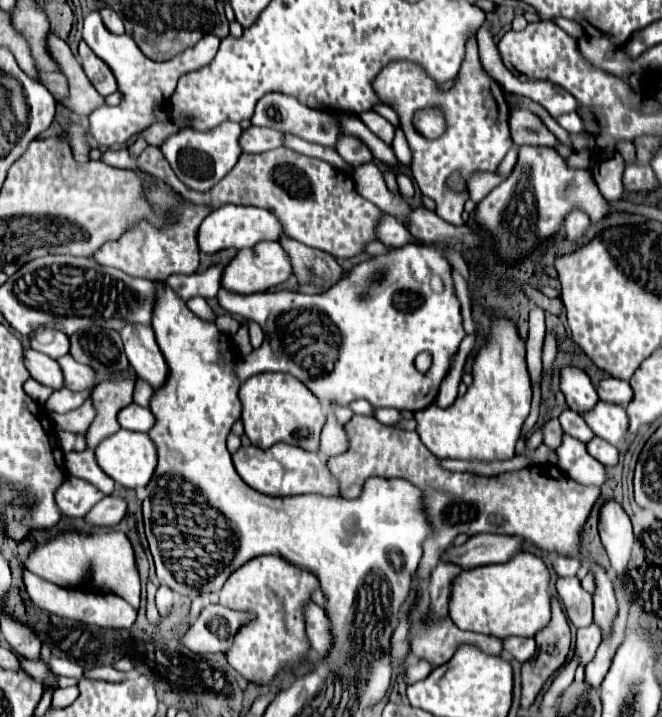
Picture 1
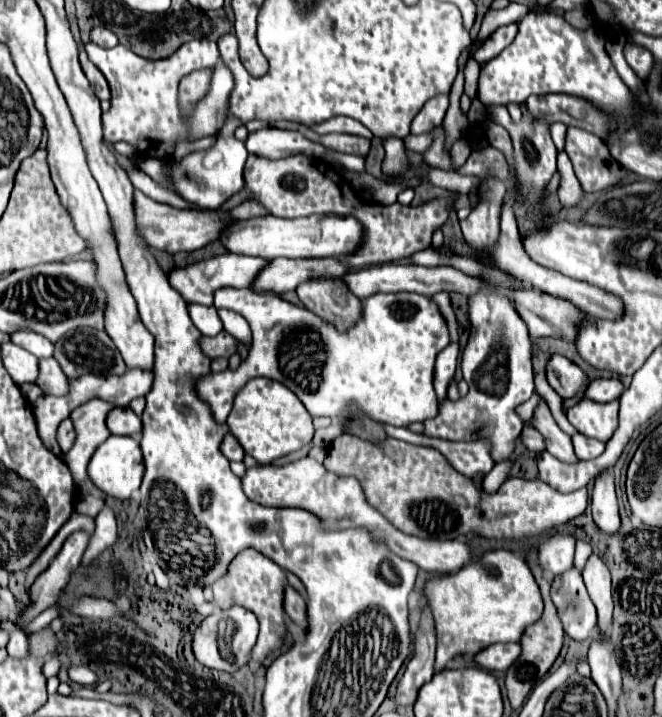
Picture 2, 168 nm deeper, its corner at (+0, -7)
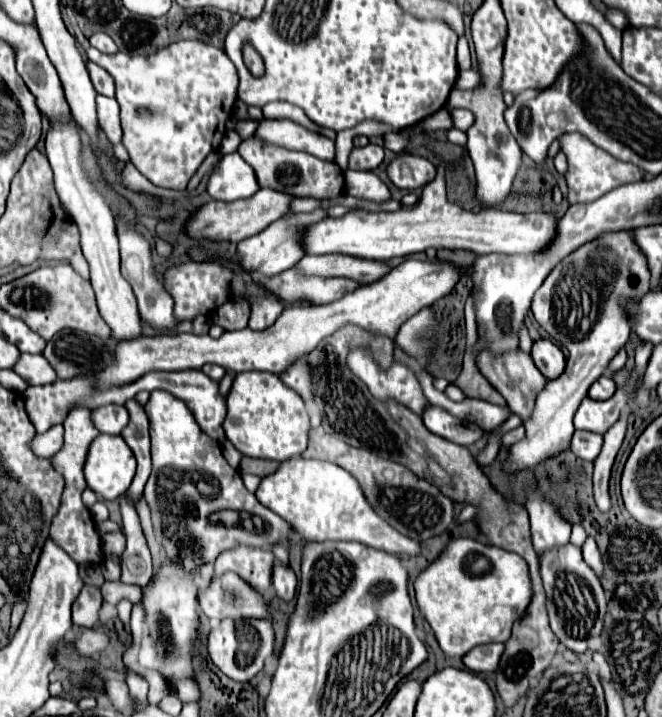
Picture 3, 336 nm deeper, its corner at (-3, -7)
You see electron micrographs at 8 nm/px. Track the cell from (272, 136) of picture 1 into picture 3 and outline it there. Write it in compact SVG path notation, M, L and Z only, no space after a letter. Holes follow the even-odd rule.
M264 119L260 127L256 129L256 137L270 145L278 145L290 151L304 151L324 161L334 161L336 157L334 141L314 131L302 129L300 125L294 125L292 121Z

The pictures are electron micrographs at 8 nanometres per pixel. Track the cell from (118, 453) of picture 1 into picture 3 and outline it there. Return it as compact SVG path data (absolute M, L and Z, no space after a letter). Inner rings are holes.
M98 435L92 441L84 465L84 477L92 491L114 501L128 491L134 475L134 453L120 435Z

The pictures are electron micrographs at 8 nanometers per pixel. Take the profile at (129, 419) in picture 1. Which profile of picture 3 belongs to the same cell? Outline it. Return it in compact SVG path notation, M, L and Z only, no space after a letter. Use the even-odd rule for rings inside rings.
M104 405L92 411L92 421L100 433L120 435L122 429L130 423L130 415L122 405Z

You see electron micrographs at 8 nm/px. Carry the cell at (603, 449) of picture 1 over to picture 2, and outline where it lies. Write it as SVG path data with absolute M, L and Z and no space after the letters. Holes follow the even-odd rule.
M575 433L571 437L571 441L573 441L575 455L579 459L595 459L595 457L599 457L605 451L605 443L595 441L595 439L589 439L589 437L581 435L581 433Z

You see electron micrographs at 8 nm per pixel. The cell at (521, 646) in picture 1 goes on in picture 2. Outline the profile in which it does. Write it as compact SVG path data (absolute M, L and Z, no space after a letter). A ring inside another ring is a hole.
M495 643L475 655L475 663L487 671L505 671L519 657L519 643Z

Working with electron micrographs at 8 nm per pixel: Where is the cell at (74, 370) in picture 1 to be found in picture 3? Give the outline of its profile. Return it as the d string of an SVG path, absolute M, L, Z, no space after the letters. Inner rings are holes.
M22 353L22 361L18 361L18 369L14 369L28 385L50 385L58 379L54 367L46 361L44 355Z

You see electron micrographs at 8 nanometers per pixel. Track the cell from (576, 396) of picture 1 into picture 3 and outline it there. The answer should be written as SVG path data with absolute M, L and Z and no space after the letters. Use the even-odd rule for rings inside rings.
M540 339L534 343L532 347L532 359L536 363L536 367L540 369L540 373L552 381L552 379L558 379L564 369L566 369L566 357L564 353L548 339Z

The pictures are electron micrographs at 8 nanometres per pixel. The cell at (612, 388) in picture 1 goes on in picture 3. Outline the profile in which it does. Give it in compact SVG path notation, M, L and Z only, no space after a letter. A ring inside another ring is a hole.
M602 375L602 377L598 377L598 381L592 383L588 395L592 399L602 399L604 401L604 399L610 399L614 395L614 391L616 391L616 383L612 381L612 377Z

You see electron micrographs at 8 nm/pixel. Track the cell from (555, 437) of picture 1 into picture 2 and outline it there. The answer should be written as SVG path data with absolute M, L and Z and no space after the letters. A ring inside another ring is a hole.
M524 425L521 431L521 441L523 445L529 449L529 451L545 451L545 443L543 443L543 437L537 433L537 429Z

